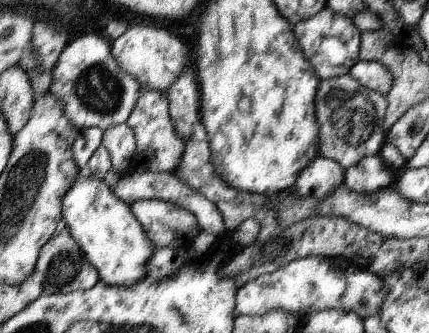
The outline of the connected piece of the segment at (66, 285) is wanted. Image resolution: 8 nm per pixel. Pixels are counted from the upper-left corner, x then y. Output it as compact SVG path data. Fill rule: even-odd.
M65 226L60 233L45 244L37 260L36 270L43 275L44 293L66 294L74 291L91 289L95 284L102 284L101 273L94 268L93 261L86 256L85 250Z

